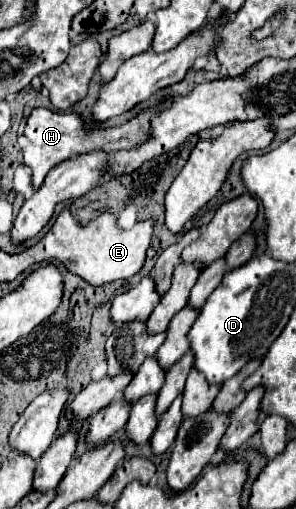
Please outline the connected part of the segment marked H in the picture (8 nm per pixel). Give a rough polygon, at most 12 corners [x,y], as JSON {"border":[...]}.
{"border":[[162,102],[120,126],[78,112],[32,110],[22,160],[40,188],[48,170],[86,150],[132,150]]}

